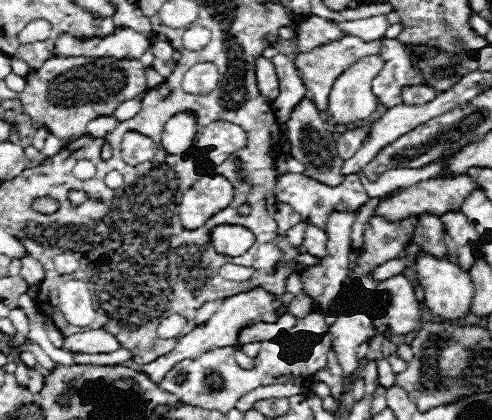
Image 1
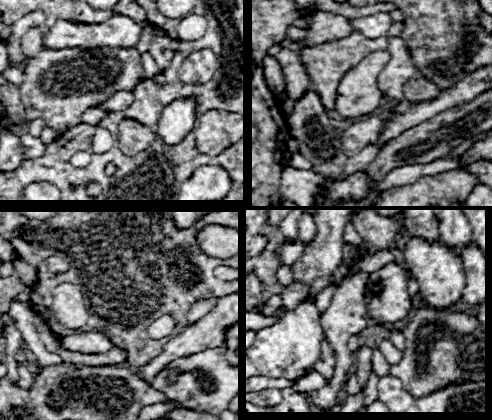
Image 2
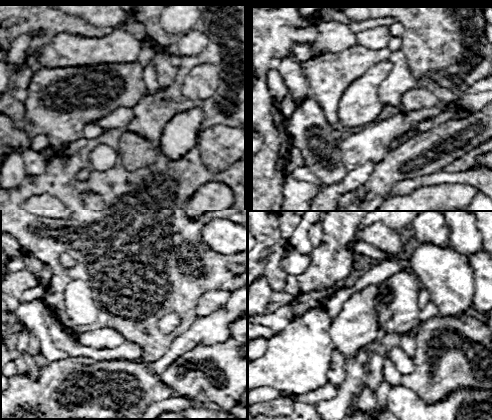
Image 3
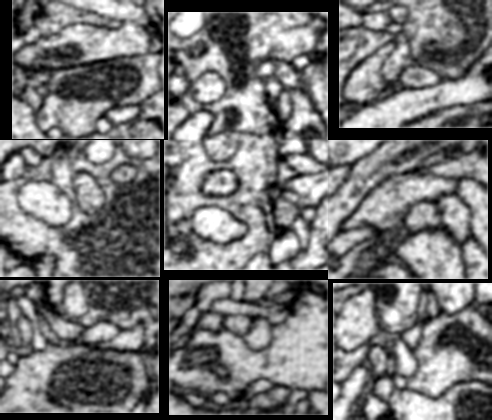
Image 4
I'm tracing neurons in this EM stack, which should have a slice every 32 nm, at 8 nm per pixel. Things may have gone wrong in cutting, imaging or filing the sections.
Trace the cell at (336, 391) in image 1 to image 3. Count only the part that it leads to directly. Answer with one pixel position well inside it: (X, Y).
(337, 376)

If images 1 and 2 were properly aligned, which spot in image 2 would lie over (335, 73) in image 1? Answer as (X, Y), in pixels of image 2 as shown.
(340, 69)

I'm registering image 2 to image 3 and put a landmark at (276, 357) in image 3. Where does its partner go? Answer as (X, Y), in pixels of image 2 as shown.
(265, 346)

